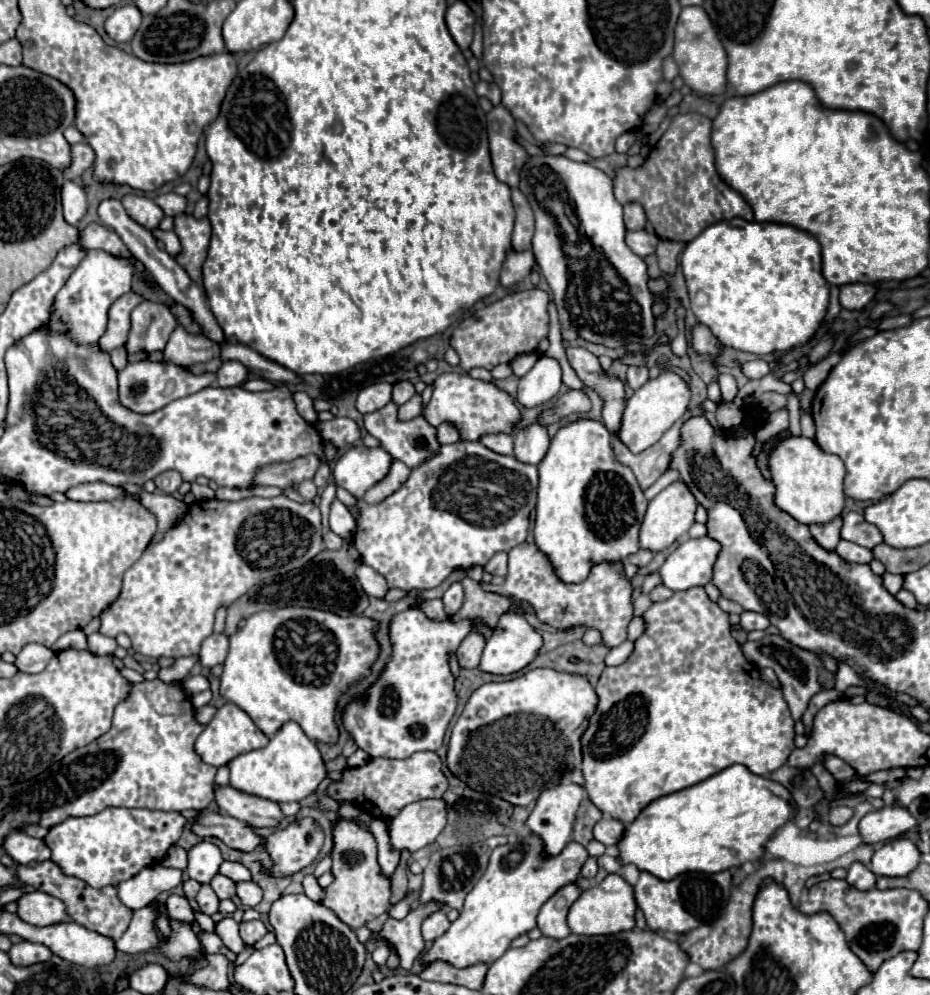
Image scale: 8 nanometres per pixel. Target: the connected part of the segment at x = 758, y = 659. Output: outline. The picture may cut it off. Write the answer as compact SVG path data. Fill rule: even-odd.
M766 635L762 641L746 641L742 645L744 655L748 661L752 661L758 667L770 667L774 669L778 681L780 681L780 689L782 695L792 711L792 717L798 721L802 717L802 713L808 707L808 701L814 693L824 691L824 687L818 683L818 667L816 667L816 653L814 651L806 651L800 649L796 645L792 645L790 641L786 641L780 635Z

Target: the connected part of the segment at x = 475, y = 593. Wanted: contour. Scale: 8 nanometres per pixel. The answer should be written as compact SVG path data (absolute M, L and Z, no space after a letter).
M464 577L462 579L462 585L464 585L464 593L466 593L466 599L464 599L464 605L460 607L460 611L456 615L452 615L452 619L472 619L472 617L480 617L482 621L486 621L488 625L494 625L492 621L498 621L498 617L512 605L516 603L520 607L520 611L530 609L528 603L524 601L512 601L512 599L506 599L506 597L500 597L496 593L486 593L480 589L480 585L476 581L472 581L470 577Z

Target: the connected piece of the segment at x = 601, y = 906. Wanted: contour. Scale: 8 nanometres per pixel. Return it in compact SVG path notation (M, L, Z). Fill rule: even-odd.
M608 875L600 885L586 889L580 899L570 907L568 927L576 935L614 935L634 929L636 901L632 887L618 875Z

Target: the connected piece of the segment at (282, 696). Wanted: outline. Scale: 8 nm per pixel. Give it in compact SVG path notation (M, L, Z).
M306 607L254 613L234 635L230 635L230 651L220 677L220 695L246 711L254 725L268 737L272 737L286 721L296 721L312 741L334 743L338 737L334 723L338 697L352 681L368 675L370 665L378 657L378 643L372 629L374 623L366 617L340 617L330 611Z

